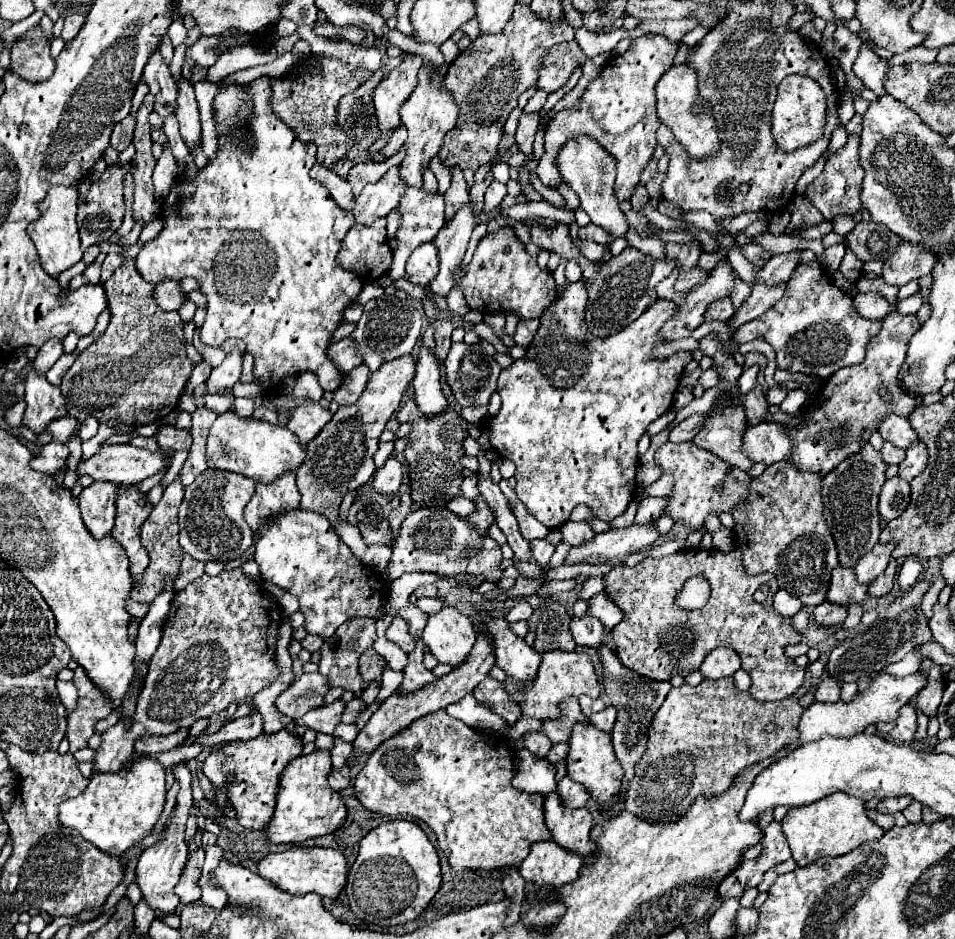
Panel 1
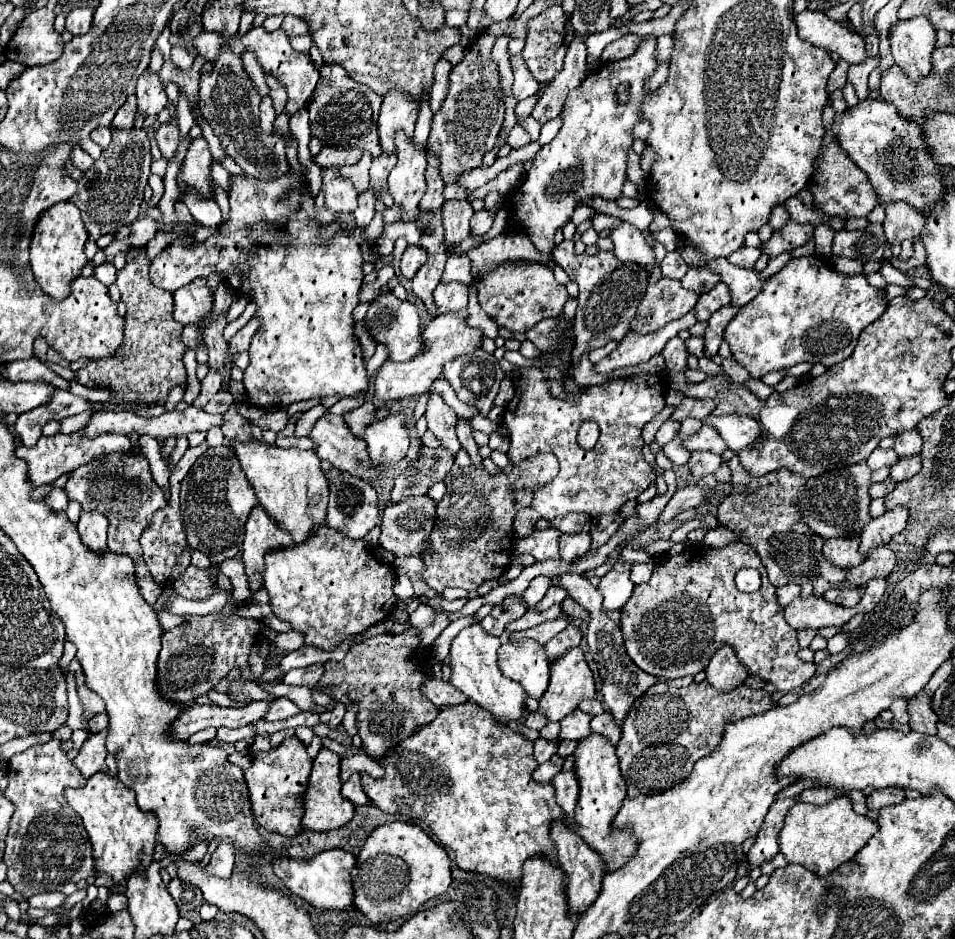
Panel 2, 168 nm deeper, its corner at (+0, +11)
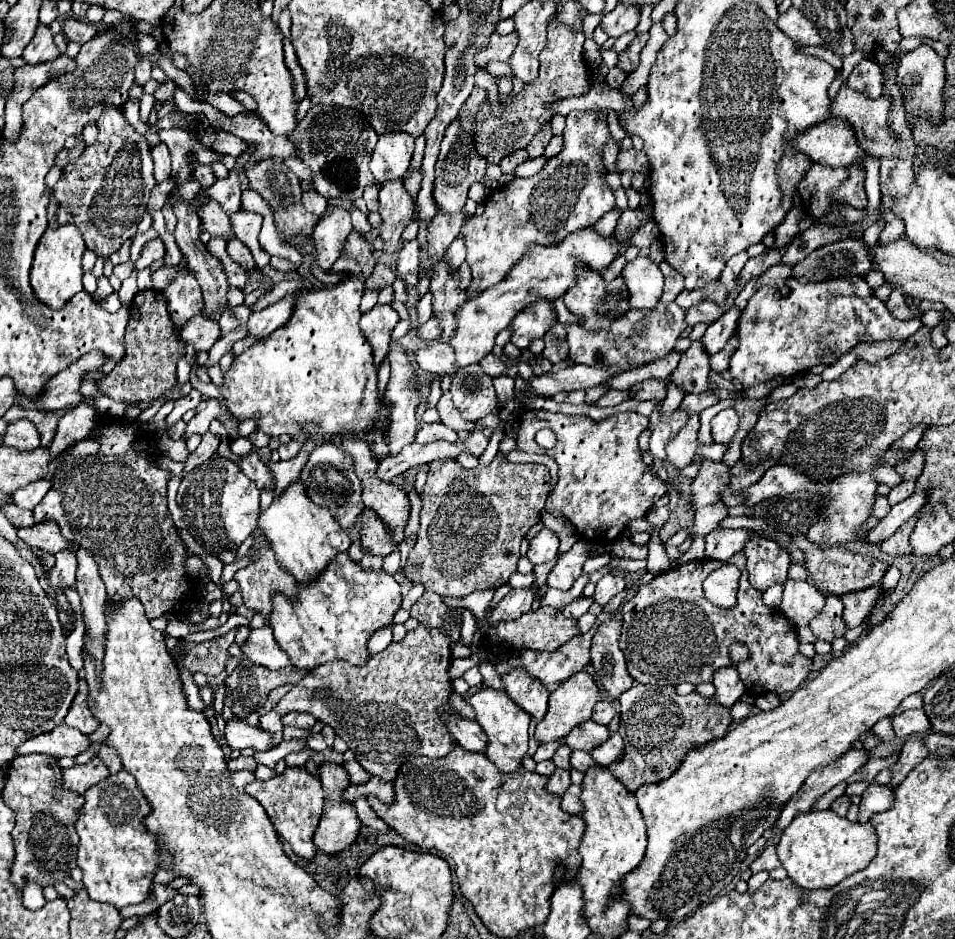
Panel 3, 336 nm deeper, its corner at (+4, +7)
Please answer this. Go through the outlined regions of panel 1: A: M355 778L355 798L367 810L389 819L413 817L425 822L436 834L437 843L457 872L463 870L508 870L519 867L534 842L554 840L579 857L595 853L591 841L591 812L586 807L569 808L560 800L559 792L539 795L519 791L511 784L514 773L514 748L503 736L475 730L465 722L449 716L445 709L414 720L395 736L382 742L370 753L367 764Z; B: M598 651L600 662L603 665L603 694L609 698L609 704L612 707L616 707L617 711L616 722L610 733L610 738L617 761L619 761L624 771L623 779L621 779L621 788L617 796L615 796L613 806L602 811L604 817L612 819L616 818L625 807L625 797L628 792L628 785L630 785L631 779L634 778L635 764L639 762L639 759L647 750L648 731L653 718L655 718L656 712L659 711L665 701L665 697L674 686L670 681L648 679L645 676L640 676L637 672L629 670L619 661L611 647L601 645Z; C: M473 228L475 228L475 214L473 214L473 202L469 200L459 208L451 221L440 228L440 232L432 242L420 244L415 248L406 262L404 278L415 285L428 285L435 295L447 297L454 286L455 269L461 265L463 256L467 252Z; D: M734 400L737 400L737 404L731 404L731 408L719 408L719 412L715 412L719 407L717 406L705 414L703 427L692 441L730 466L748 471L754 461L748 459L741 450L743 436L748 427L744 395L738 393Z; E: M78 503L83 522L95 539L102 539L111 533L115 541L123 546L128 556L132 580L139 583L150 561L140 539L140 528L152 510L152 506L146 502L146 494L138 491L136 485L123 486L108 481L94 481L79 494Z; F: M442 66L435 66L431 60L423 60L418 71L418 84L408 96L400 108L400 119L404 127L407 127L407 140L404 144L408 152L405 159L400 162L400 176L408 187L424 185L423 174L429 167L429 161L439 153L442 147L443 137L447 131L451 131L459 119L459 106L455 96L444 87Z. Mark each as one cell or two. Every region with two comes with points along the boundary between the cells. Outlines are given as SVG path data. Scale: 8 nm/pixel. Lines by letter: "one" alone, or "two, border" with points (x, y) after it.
A: two, border (544, 795), (542, 806), (543, 818), (552, 838)
B: one
C: two, border (433, 241), (438, 251), (438, 271), (429, 285)
D: one
E: two, border (120, 485), (115, 500), (115, 516), (110, 532)
F: one

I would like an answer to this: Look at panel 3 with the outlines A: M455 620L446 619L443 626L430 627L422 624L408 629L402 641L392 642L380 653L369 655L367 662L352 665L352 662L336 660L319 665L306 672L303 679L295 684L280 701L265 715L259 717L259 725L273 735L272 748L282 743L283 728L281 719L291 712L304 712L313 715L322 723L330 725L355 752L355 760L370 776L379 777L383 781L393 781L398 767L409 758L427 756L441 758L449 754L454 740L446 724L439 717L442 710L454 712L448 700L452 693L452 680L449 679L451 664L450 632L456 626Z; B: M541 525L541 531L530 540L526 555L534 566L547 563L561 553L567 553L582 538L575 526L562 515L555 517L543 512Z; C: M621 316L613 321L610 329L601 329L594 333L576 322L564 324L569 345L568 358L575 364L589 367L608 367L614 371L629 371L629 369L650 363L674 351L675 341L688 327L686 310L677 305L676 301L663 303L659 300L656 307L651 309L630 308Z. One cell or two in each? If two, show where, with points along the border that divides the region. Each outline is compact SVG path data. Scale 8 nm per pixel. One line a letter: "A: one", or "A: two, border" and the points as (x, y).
A: one
B: two, border (542, 526), (551, 530), (558, 539), (557, 556)
C: one

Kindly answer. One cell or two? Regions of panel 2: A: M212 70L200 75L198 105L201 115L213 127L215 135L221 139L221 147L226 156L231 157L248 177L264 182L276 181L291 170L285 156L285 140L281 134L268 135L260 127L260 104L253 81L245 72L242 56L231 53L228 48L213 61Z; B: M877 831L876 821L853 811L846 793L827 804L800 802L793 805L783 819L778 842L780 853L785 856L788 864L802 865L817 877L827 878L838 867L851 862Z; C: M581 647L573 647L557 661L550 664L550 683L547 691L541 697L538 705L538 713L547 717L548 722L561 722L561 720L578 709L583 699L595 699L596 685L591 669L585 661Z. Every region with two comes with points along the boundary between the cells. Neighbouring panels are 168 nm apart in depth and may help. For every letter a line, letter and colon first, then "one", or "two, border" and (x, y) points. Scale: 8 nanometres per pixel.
A: one
B: one
C: one

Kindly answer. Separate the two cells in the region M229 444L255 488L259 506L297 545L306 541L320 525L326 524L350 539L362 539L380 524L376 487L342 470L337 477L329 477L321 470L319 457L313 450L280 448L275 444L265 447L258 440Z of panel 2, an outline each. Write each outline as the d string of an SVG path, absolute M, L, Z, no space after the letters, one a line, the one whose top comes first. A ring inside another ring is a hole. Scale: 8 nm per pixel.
M254 440L249 443L233 442L229 443L235 456L239 458L243 472L246 474L249 482L253 484L259 506L263 508L264 513L274 518L275 524L287 532L288 536L299 545L306 541L314 533L315 528L324 525L327 522L329 485L326 474L323 473L320 466L319 457L313 450L303 451L302 449L280 448L276 445L263 446L260 441Z
M342 470L337 477L329 477L327 474L326 479L329 485L326 525L330 529L339 531L350 539L362 539L380 524L382 516L374 485Z

